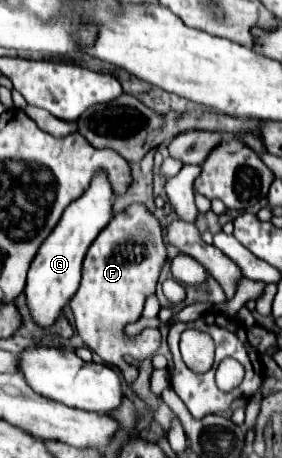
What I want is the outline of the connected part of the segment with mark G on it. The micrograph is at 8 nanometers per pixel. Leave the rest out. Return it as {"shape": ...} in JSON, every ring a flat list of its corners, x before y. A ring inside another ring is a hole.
{"shape":[[98,170,94,172,86,192,78,200,68,204,60,222,54,226,54,232,42,242,38,254,30,264,28,282,26,282,28,308,40,326,44,328,52,326,60,310,70,302,70,298,78,290,82,260,86,256,86,250,100,234,100,230,106,228,106,224,112,220,114,216,112,206,114,206,114,190,110,188,110,180,106,172]]}

